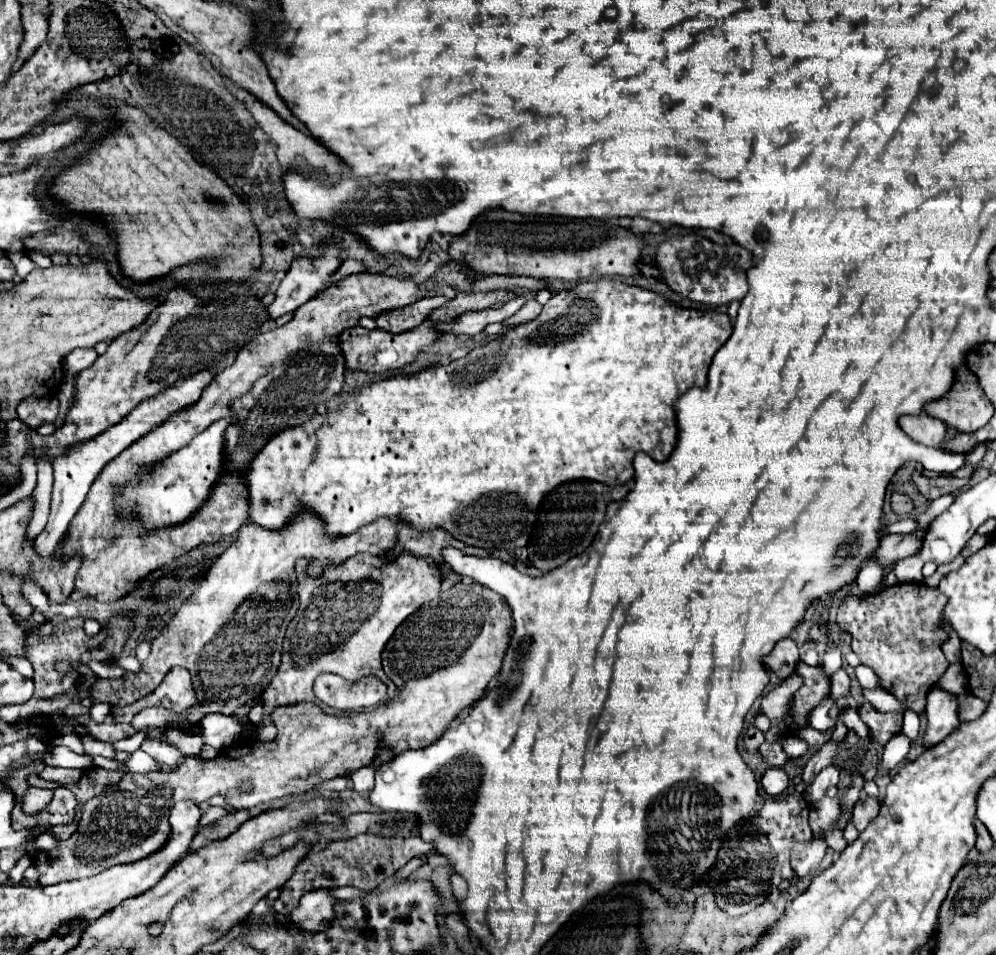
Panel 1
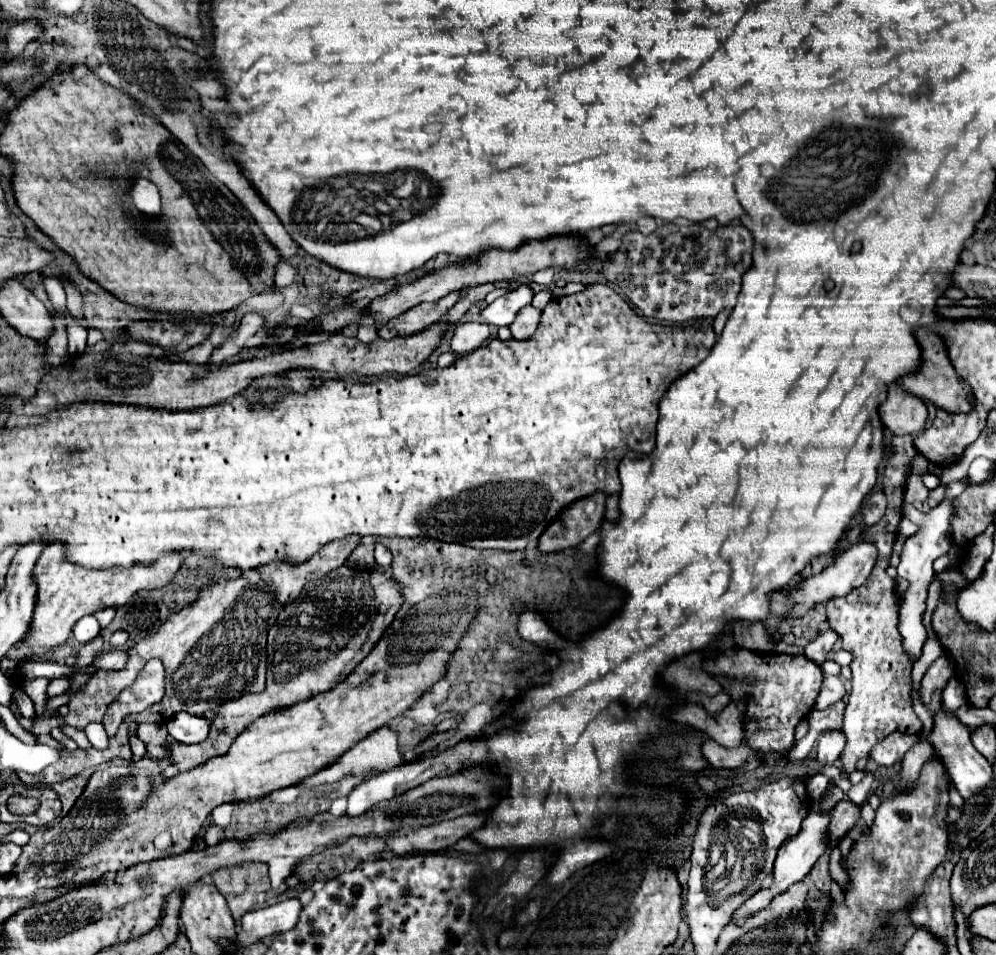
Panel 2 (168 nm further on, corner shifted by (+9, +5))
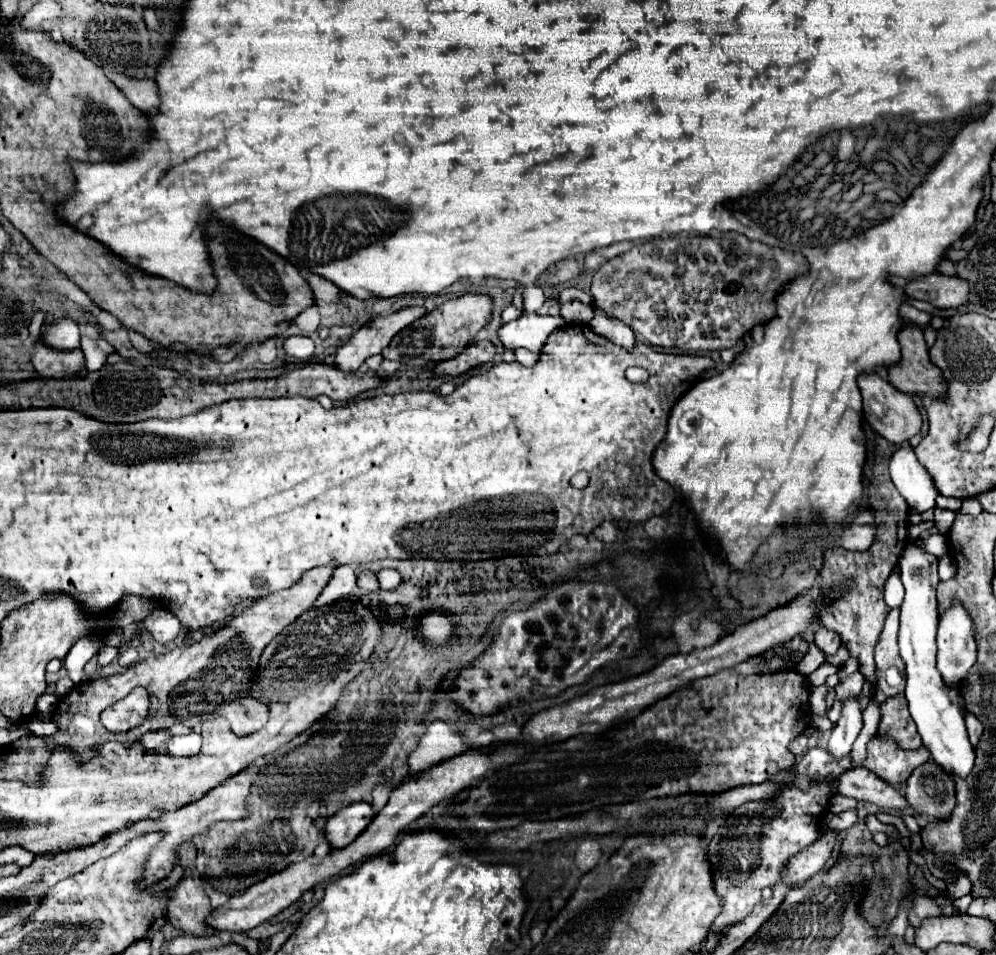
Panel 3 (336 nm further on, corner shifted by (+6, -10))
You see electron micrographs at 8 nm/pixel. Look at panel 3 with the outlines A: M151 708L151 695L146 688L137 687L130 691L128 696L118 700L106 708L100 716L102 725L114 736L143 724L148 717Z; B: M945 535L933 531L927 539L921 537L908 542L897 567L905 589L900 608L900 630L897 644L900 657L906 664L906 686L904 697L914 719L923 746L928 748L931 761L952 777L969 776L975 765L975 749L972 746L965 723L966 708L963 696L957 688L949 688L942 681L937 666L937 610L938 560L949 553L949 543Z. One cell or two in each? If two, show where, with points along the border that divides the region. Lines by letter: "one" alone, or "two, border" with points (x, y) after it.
A: one
B: two, border (910, 542), (924, 550), (938, 558)

